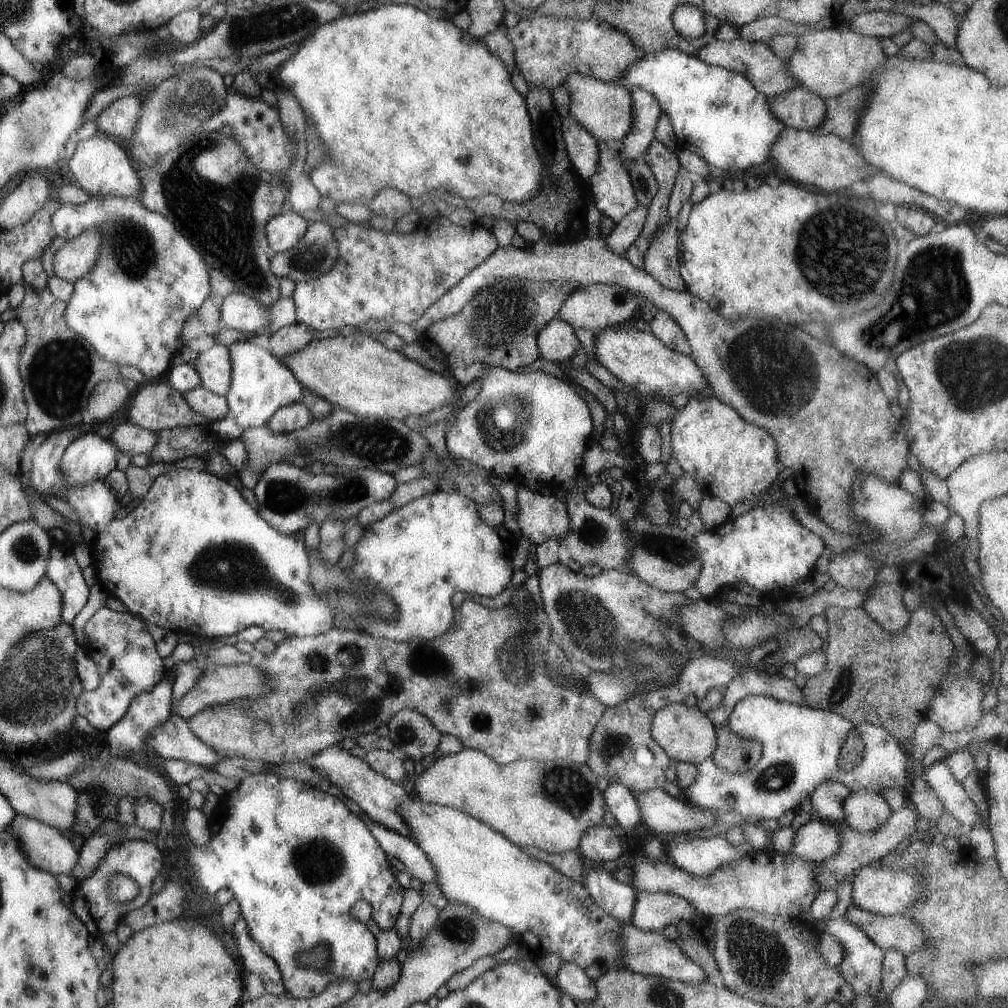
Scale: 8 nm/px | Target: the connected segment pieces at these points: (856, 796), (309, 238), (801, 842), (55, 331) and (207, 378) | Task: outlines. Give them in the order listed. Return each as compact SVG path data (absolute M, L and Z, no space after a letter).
M872 790L852 791L845 800L844 824L861 833L872 833L890 818L893 810L880 793Z
M316 221L307 228L294 248L272 258L271 271L278 278L291 278L296 283L306 282L327 273L338 257L339 248L333 226Z
M818 819L818 821L808 821L796 831L794 842L790 850L790 852L796 856L811 863L819 863L834 856L840 848L841 834L838 834L835 830L838 828L838 824L832 824L830 821Z
M25 283L24 288L25 297L22 303L17 305L18 316L16 318L27 330L27 341L19 358L19 375L23 380L23 395L27 404L27 419L24 423L30 436L36 436L40 432L50 435L82 423L83 412L94 387L102 381L120 380L122 376L119 364L103 359L83 336L67 327L63 317L67 302L56 300L47 288L39 293Z
M216 343L190 362L200 375L201 385L225 396L231 385L232 365L227 345Z

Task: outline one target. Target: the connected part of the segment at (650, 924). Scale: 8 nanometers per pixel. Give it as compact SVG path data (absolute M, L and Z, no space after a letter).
M637 890L632 924L641 931L663 932L667 926L687 921L692 924L704 915L685 898L672 893L651 893Z

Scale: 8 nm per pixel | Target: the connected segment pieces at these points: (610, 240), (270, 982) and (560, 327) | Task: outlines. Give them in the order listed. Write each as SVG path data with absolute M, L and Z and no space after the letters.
M638 205L629 212L620 222L617 222L610 234L605 238L607 247L621 257L630 248L631 244L640 236L646 222L649 208L646 205Z
M242 917L232 926L231 934L239 948L247 974L257 974L262 979L266 993L287 997L278 965L252 940Z
M556 317L537 336L539 356L558 364L571 359L579 346L573 326Z

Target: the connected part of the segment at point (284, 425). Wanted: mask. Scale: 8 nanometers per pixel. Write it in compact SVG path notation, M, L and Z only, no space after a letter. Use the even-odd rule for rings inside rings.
M304 402L289 404L288 407L279 408L266 421L266 426L279 435L283 433L291 433L304 428L310 424L312 418L307 411Z

